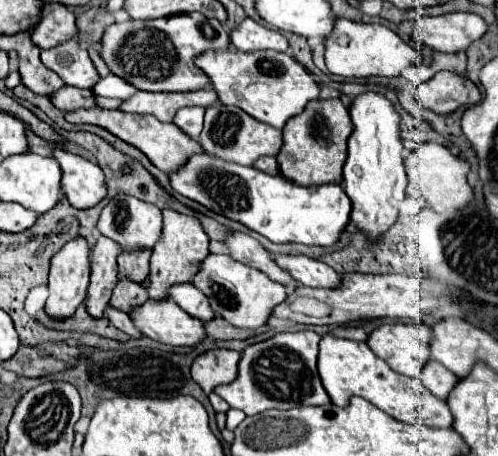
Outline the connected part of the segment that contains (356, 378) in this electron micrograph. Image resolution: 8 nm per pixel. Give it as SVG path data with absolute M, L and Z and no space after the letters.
M323 335L319 341L317 367L325 391L329 393L331 401L339 407L349 405L351 395L359 395L369 403L373 403L375 407L379 407L381 411L385 411L387 415L391 415L393 419L403 423L421 423L421 425L441 427L441 429L451 427L453 423L451 411L445 401L433 397L433 393L429 393L419 379L405 377L389 369L389 365L381 361L381 357L377 357L363 341Z

